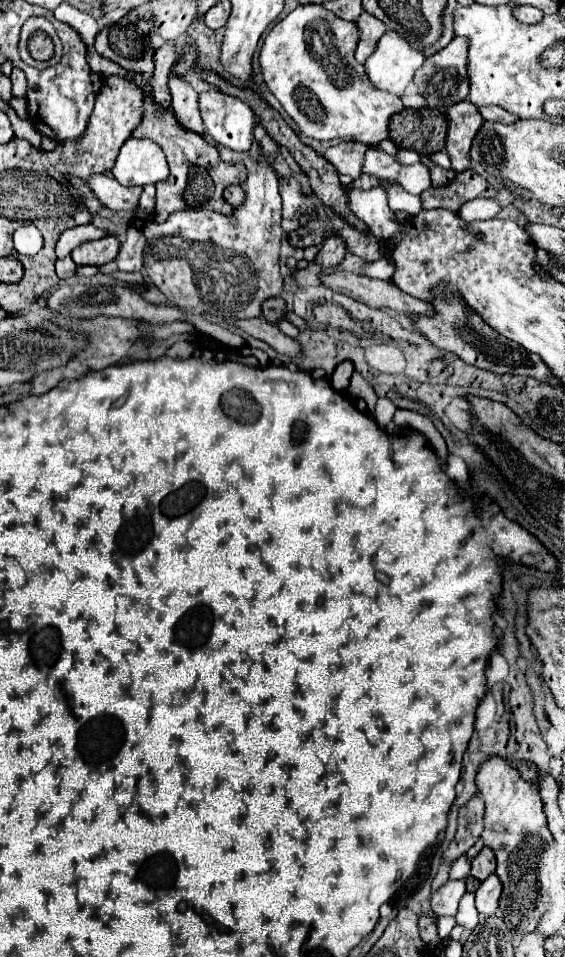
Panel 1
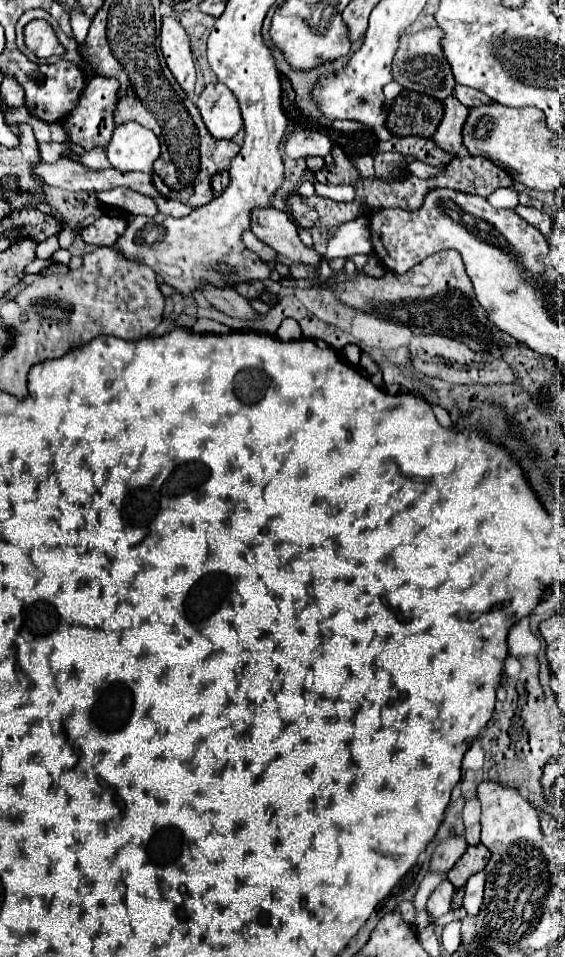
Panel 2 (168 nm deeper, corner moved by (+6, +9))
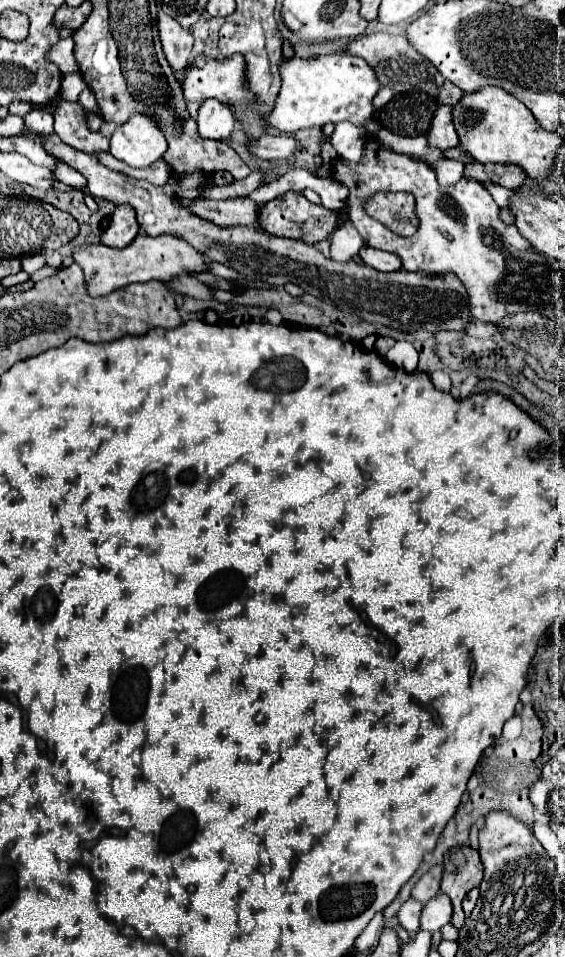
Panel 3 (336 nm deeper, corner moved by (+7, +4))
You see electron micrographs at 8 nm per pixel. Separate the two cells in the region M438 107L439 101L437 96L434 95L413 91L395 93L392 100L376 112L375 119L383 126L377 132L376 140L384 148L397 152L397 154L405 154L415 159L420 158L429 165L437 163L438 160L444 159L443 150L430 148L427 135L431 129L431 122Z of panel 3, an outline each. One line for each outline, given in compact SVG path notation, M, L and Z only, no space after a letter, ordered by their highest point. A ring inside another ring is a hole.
M413 91L395 93L386 106L377 110L375 119L392 134L427 136L438 107L434 95Z
M381 128L375 138L388 150L397 152L397 154L405 154L415 159L420 158L429 165L444 159L442 149L429 147L427 136L401 136Z

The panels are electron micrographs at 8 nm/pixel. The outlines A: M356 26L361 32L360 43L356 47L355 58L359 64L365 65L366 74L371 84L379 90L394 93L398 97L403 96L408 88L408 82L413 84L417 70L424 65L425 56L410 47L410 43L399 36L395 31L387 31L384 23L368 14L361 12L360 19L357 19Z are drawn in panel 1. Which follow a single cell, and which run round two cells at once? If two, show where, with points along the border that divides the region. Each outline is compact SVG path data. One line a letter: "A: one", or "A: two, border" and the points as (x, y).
A: two, border (387, 31), (377, 41), (375, 49), (365, 60), (365, 64)

